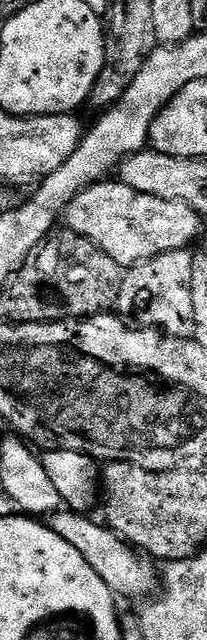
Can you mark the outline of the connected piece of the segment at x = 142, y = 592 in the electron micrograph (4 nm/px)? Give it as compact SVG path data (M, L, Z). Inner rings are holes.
M62 509L48 516L47 525L55 533L59 533L59 537L63 537L63 541L67 541L71 545L75 545L75 549L79 549L79 553L83 553L87 565L91 565L91 569L95 569L95 573L99 573L99 577L103 577L103 581L107 581L107 585L118 596L126 595L129 599L138 598L137 600L152 596L159 583L158 572L156 570L153 572L152 565L154 566L154 564L148 558L138 554L129 543L109 527L100 522L98 522L99 524L92 523L89 518L88 514L78 513L72 509Z

